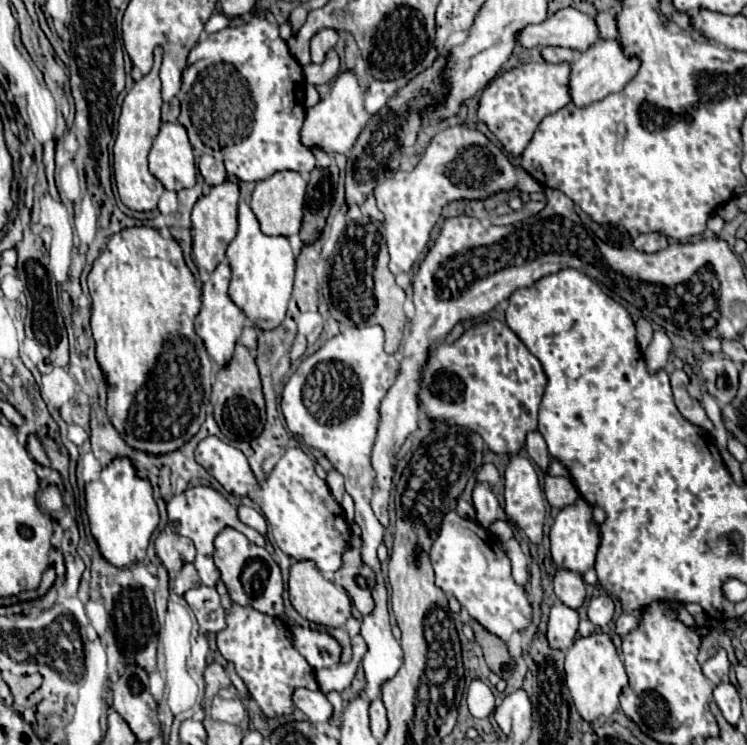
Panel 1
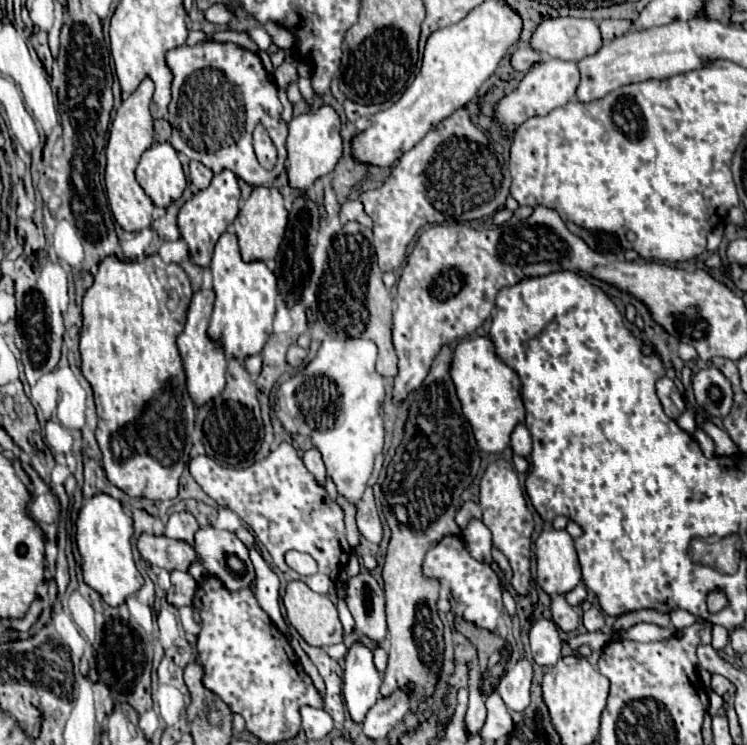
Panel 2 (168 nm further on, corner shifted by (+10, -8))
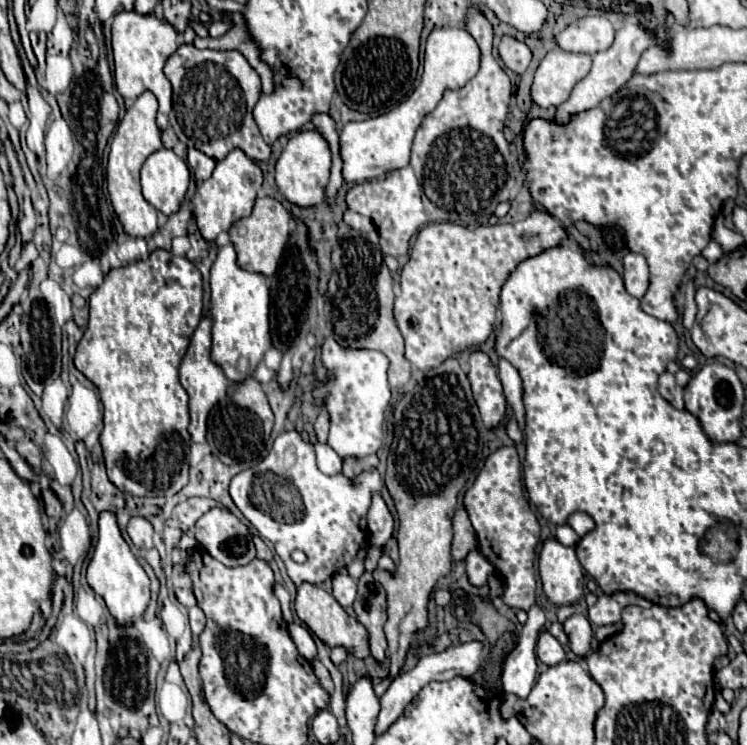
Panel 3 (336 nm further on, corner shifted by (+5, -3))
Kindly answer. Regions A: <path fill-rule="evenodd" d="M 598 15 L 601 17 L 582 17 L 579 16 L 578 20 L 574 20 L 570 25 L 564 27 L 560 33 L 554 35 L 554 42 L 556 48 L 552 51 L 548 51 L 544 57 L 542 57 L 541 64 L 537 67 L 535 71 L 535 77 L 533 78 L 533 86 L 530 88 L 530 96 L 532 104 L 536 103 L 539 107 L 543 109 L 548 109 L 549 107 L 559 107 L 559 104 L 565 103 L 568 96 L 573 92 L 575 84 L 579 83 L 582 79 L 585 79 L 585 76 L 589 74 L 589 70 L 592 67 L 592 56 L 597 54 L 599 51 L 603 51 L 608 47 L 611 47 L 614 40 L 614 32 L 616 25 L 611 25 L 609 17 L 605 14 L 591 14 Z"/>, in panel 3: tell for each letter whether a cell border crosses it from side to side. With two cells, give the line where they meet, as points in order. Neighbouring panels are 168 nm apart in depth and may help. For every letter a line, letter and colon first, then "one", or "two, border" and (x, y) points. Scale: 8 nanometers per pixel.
A: two, border (556, 48), (560, 47), (567, 52), (585, 52), (591, 56)

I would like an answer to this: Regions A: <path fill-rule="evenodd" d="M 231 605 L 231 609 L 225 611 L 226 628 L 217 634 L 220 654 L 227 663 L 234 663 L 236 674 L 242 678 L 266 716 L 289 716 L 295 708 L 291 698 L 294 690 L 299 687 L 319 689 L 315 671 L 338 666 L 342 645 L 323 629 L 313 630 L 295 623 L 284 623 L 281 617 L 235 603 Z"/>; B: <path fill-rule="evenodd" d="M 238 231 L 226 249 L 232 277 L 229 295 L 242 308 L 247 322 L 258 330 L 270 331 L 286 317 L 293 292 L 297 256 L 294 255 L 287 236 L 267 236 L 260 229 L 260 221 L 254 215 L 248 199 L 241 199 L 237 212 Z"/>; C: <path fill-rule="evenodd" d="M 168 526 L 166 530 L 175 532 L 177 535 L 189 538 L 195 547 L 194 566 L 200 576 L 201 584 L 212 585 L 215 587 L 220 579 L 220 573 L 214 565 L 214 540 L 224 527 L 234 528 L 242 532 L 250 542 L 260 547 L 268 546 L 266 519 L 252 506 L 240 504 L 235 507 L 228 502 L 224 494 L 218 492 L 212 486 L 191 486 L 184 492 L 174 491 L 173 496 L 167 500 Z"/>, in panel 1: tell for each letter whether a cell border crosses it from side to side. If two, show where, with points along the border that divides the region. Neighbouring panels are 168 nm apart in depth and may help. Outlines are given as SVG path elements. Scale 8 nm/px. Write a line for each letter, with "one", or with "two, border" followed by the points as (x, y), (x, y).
A: two, border (290, 624), (289, 630), (293, 647), (315, 670)
B: one
C: two, border (236, 507), (237, 516), (266, 538)

